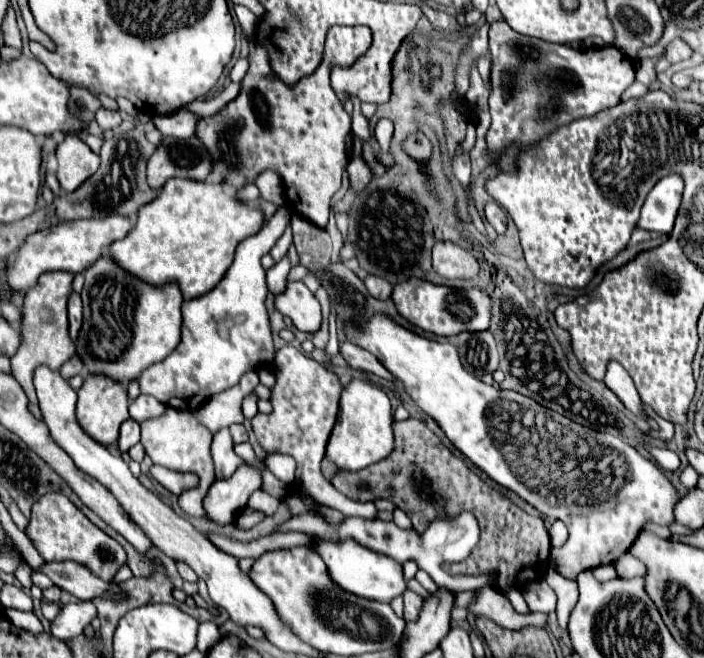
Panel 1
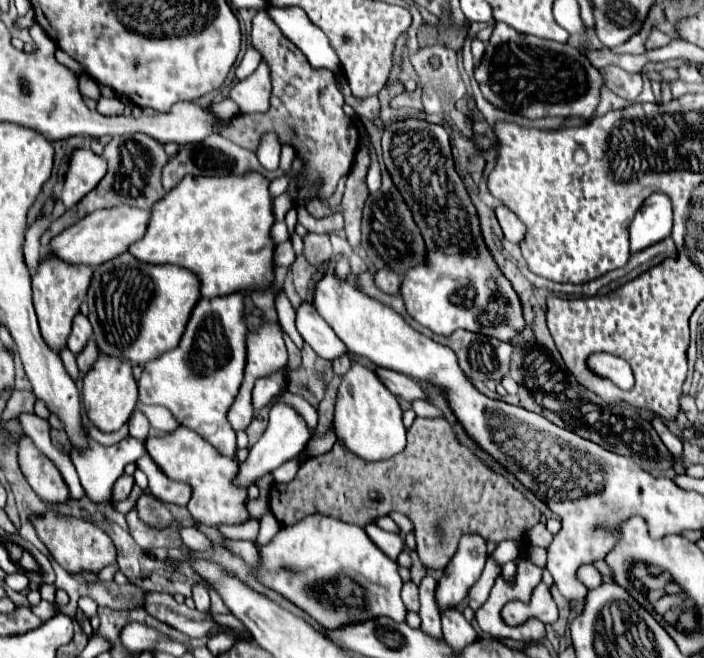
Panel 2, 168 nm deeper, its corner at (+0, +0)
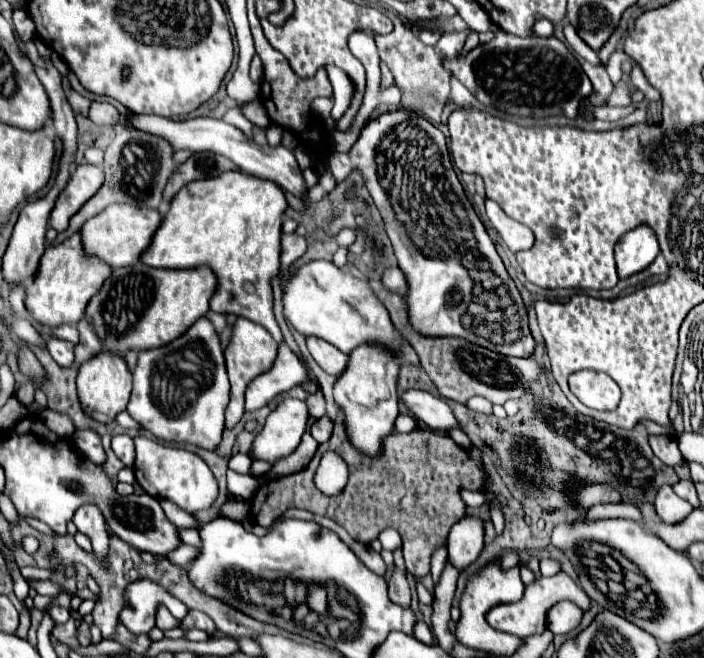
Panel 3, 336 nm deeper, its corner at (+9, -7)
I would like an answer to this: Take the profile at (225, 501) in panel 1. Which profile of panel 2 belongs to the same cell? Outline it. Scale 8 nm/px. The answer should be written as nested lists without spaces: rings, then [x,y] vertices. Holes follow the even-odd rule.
[[[275,403],[271,409],[269,409],[269,425],[265,429],[265,433],[261,435],[261,439],[249,449],[249,457],[239,463],[239,471],[233,479],[233,483],[237,487],[249,487],[253,485],[257,479],[261,479],[263,475],[271,473],[273,469],[277,469],[279,465],[283,465],[285,461],[289,459],[295,459],[297,453],[307,445],[307,441],[311,439],[311,431],[305,423],[305,419],[289,405],[283,405],[283,403]]]

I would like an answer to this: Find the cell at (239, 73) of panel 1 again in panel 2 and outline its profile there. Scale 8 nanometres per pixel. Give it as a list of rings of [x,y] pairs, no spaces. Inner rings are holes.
[[[249,47],[249,49],[245,51],[245,55],[243,55],[243,59],[241,59],[239,67],[235,69],[237,79],[245,79],[245,77],[249,77],[249,75],[257,69],[257,65],[259,65],[259,63],[261,63],[261,55],[259,55],[253,47]]]

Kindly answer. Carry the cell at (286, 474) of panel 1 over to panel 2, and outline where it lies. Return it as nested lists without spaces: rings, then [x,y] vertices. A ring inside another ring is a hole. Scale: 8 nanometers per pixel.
[[[289,459],[289,461],[283,463],[279,469],[275,469],[271,475],[273,475],[275,483],[289,483],[289,481],[295,477],[297,469],[299,469],[299,461],[297,461],[297,459]]]

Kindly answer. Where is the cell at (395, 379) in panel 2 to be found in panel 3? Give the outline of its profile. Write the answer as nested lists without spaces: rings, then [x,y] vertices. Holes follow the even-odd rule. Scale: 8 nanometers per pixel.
[[[408,390],[402,400],[406,402],[408,410],[432,430],[448,432],[452,428],[460,428],[450,406],[442,398],[436,398],[422,390]]]

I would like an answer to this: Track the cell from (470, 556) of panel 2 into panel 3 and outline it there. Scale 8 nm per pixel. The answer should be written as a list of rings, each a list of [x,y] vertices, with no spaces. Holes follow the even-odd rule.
[[[464,516],[450,528],[448,534],[448,560],[464,570],[470,566],[484,548],[484,522],[478,516]]]

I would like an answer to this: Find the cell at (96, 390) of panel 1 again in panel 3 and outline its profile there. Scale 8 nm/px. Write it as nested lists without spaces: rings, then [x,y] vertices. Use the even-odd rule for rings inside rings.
[[[100,352],[98,356],[86,360],[76,376],[78,396],[84,412],[98,422],[114,422],[114,416],[122,412],[130,400],[132,392],[132,372],[126,366],[122,352]]]

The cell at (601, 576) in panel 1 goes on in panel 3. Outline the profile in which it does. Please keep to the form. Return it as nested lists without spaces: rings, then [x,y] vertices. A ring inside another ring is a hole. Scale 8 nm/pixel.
[[[558,572],[552,578],[544,578],[544,576],[536,576],[536,580],[526,586],[526,592],[522,596],[522,600],[512,602],[512,604],[498,604],[494,606],[488,614],[486,620],[494,630],[500,632],[508,632],[514,634],[518,638],[526,638],[532,634],[542,634],[546,630],[546,612],[560,600],[572,600],[576,602],[584,612],[590,608],[590,598],[586,596],[586,592],[580,588],[580,584],[576,584],[568,574]]]

